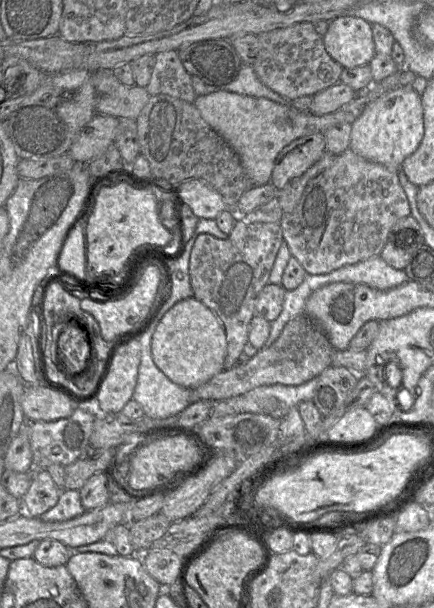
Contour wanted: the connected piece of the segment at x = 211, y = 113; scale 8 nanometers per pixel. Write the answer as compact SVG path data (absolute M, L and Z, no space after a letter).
M404 66L381 82L373 82L362 94L333 113L317 116L300 111L291 104L282 105L263 97L250 97L220 90L197 96L193 102L204 121L217 132L239 156L242 167L254 186L270 183L275 160L280 151L292 141L327 129L352 124L367 105L394 89L412 86L417 75Z

